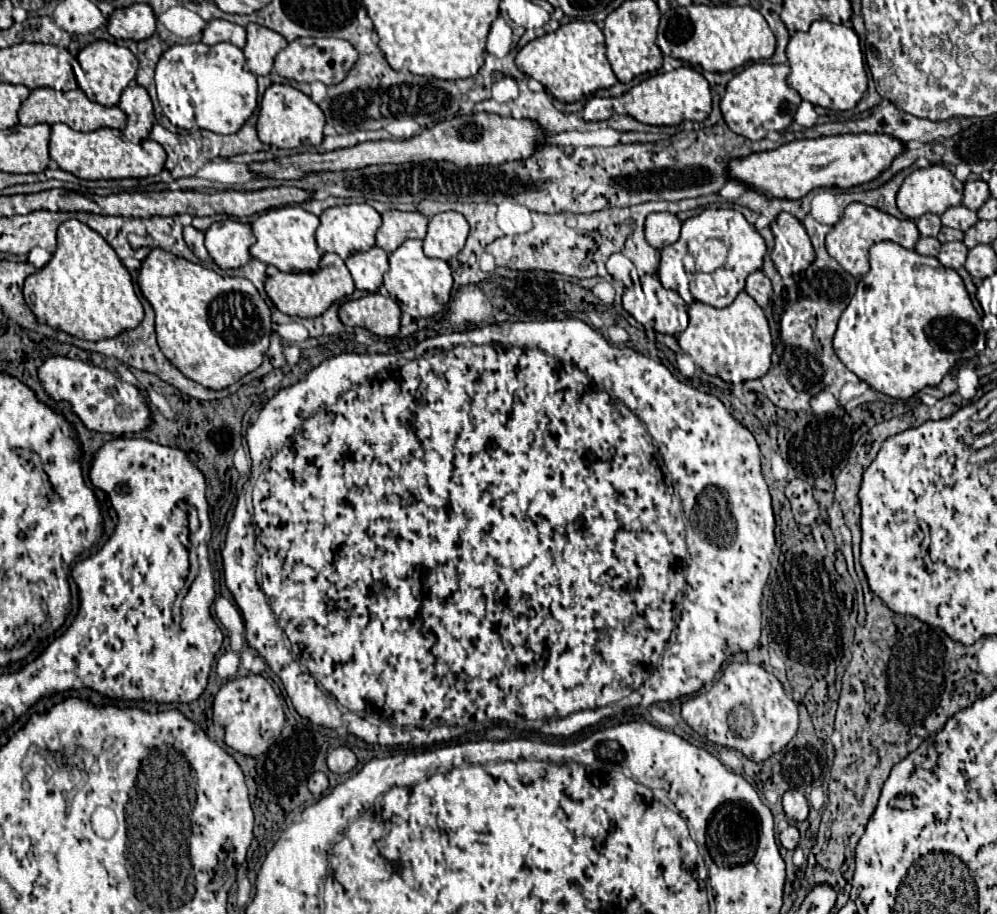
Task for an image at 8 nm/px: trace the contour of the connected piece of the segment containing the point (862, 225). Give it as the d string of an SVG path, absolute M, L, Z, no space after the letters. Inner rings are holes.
M853 202L845 208L843 220L839 220L831 228L825 244L827 244L827 252L843 266L843 270L849 272L851 276L859 278L859 276L865 276L869 272L869 248L881 240L891 240L891 242L911 250L911 248L915 248L915 244L919 240L919 230L915 228L915 222L909 218L899 220L899 218L885 214L873 206Z

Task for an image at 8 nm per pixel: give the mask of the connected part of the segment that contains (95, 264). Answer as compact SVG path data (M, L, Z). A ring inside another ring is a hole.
M71 218L65 220L57 230L57 250L53 258L35 274L27 276L23 286L25 302L31 308L31 312L37 316L39 322L45 322L51 328L63 330L71 336L83 338L83 340L105 340L111 336L117 336L121 330L131 330L143 320L143 306L133 290L131 276L115 250L105 242L101 234L97 234L87 224Z

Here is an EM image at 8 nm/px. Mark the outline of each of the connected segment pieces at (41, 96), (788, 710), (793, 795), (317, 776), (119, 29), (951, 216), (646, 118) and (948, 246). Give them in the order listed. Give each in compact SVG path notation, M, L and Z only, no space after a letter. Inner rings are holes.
M37 88L29 94L29 98L21 104L21 110L19 110L19 124L23 126L33 126L33 124L39 124L39 122L45 122L45 124L57 124L57 122L63 122L67 124L69 128L73 130L79 130L79 132L91 132L91 130L97 130L97 128L117 128L117 130L123 130L125 128L125 114L119 106L101 106L97 102L91 102L83 90L69 90L69 92L57 92L53 88Z
M733 662L711 690L701 692L681 706L683 720L707 740L741 750L747 758L761 762L779 752L795 736L799 726L797 704L785 696L781 682L759 664ZM731 714L731 722L727 722Z
M789 790L783 794L783 810L791 820L803 822L809 814L809 800L799 790Z
M315 772L311 778L309 778L309 790L315 798L319 798L325 790L329 788L329 782L327 782L327 776L323 772Z
M133 4L115 10L107 18L107 32L121 40L145 40L155 32L155 14L147 4Z
M963 204L949 208L949 210L941 216L943 226L959 228L959 230L963 230L963 232L965 232L965 230L969 230L977 220L979 220L979 218L977 218L977 212L973 212L973 210L969 210L969 208L965 208Z
M689 66L675 68L671 72L655 74L637 86L633 86L629 92L620 97L591 96L583 108L583 118L597 122L607 120L613 114L633 116L635 120L651 126L675 126L683 120L705 120L711 112L711 90L709 82L703 78L701 72Z
M945 242L937 256L937 260L943 266L953 270L959 270L965 264L965 258L967 258L967 246L963 242Z

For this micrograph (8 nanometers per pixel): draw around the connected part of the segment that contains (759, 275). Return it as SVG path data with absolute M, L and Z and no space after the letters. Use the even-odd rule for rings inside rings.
M757 270L753 274L749 274L747 278L747 286L745 286L745 292L761 306L765 308L773 290L771 290L771 280L763 274L763 270Z

